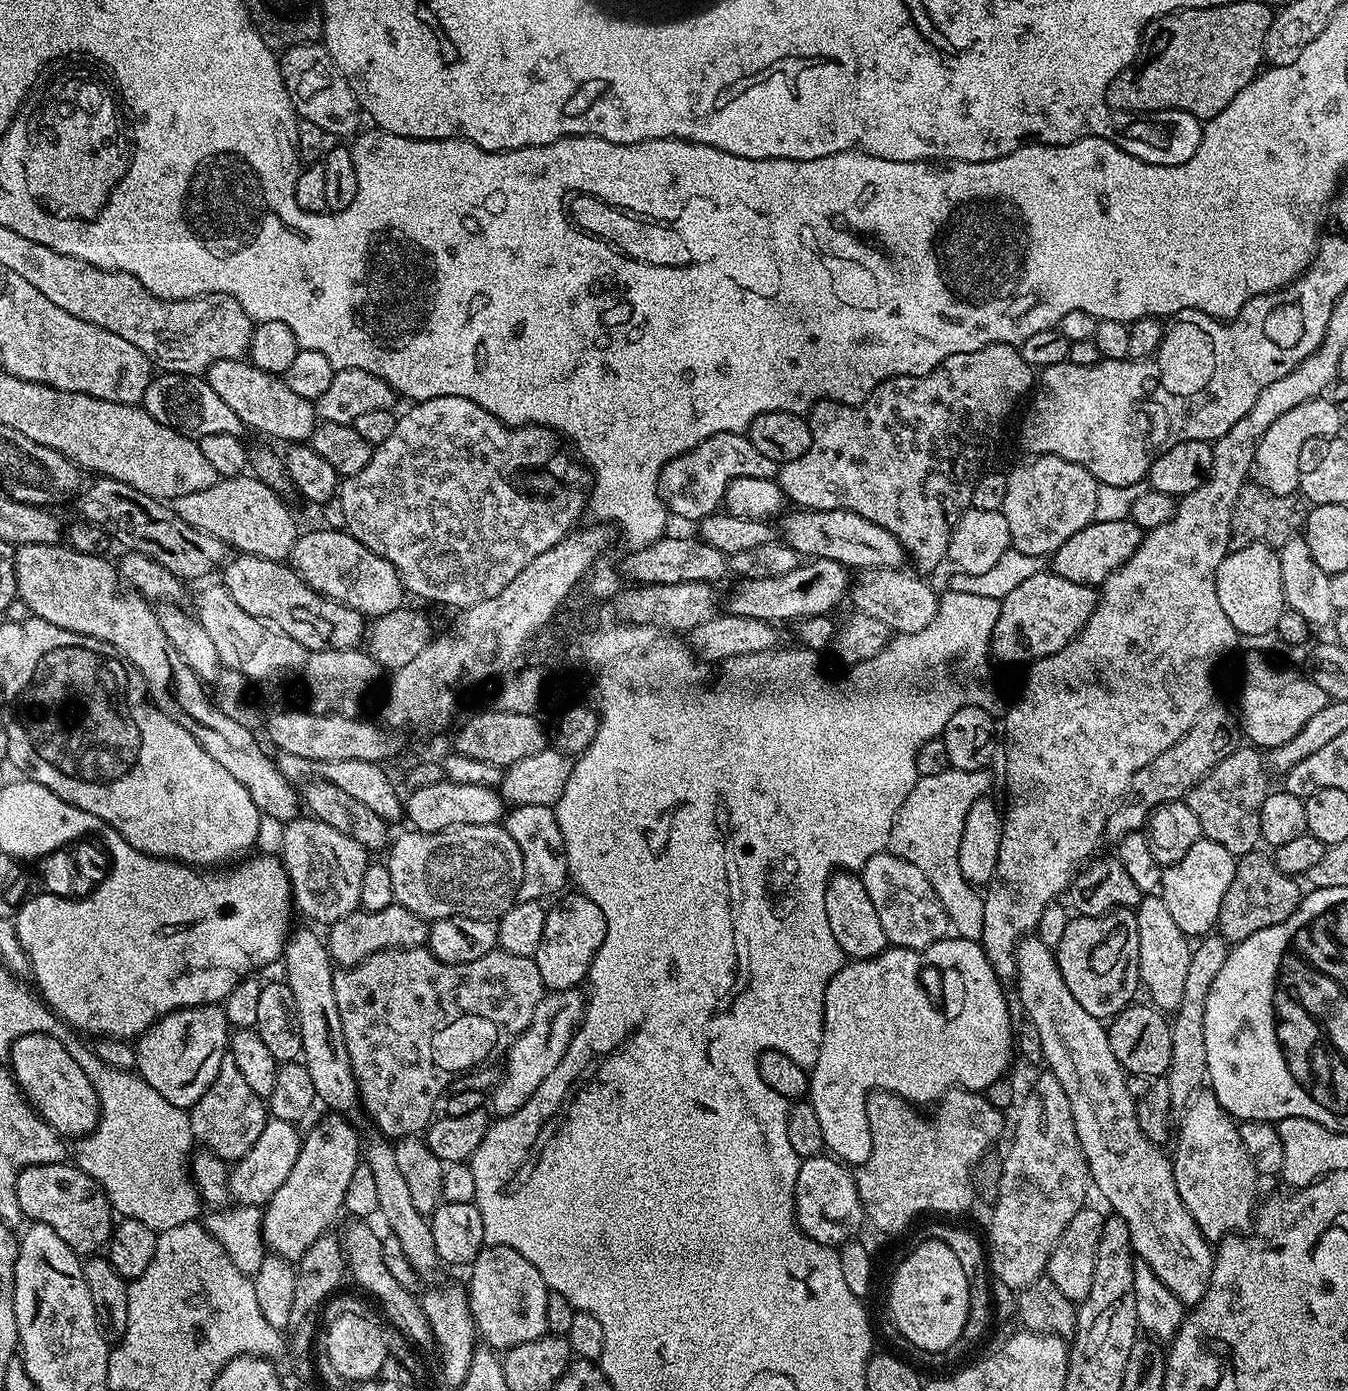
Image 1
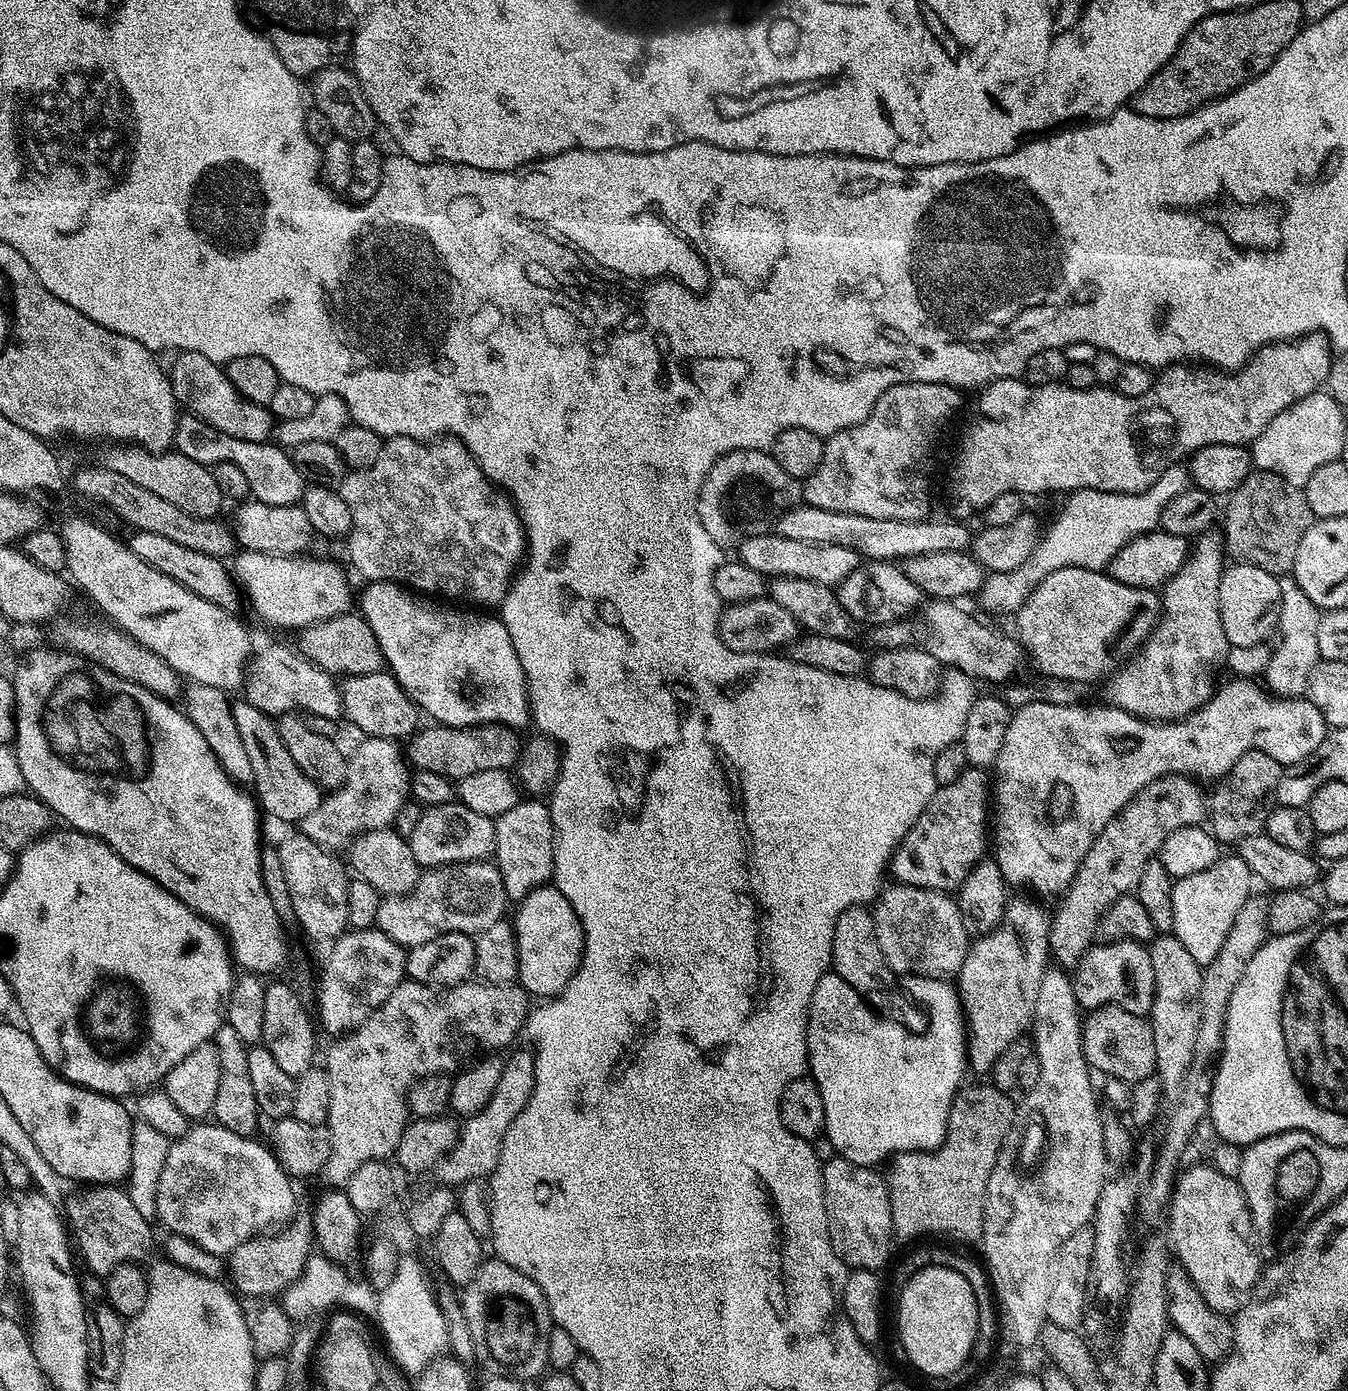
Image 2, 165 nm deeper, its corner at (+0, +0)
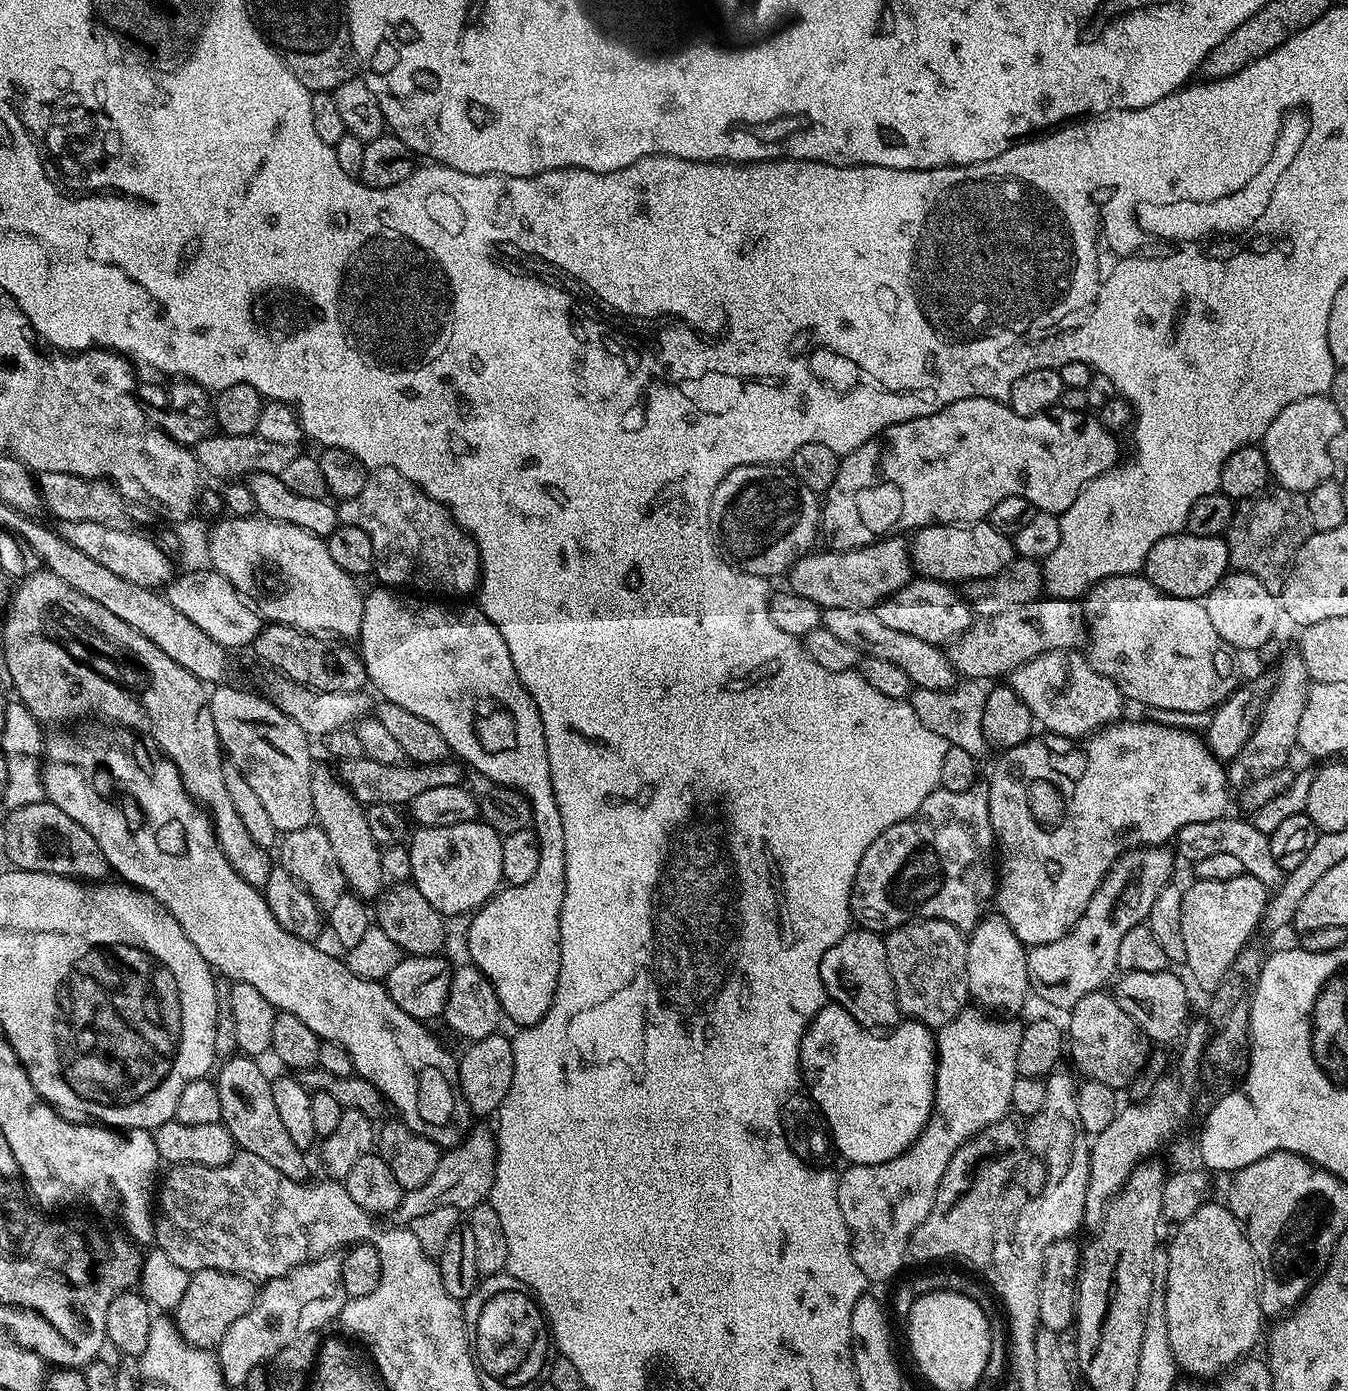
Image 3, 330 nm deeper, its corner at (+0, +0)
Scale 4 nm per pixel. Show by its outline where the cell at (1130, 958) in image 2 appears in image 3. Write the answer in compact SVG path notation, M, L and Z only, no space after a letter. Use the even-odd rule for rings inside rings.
M1165 970L1154 974L1126 972L1115 981L1117 984L1114 995L1122 1010L1126 1010L1126 1014L1130 1014L1130 1018L1136 1020L1145 1037L1156 1046L1168 1046L1164 1044L1170 1043L1171 1040L1179 1041L1190 1018L1190 1015L1188 1016L1189 985L1187 983L1184 985L1172 972L1175 971Z

